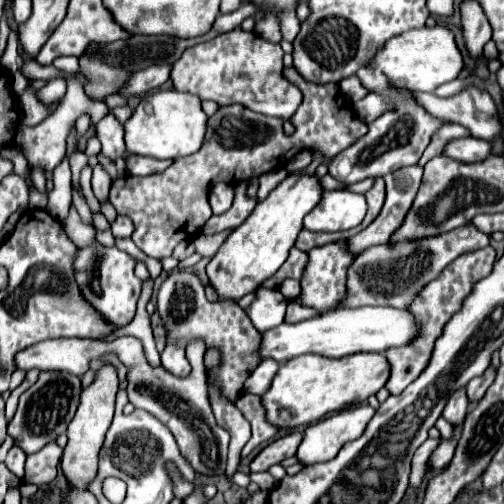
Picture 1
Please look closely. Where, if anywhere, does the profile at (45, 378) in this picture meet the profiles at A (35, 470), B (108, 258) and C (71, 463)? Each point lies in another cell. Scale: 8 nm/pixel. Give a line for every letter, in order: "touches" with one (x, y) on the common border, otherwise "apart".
A: touches (41, 448)
B: apart
C: touches (75, 410)

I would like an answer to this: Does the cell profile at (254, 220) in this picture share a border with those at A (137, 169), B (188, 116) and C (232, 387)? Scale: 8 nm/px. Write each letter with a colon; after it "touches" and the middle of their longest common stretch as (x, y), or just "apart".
A: apart
B: apart
C: touches (226, 301)

